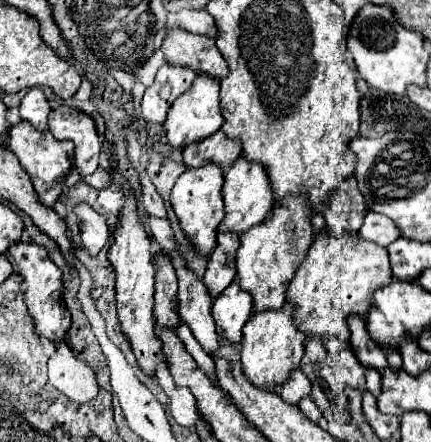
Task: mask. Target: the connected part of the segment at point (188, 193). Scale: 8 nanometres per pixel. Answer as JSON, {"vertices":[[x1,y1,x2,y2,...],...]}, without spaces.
{"vertices":[[209,164,195,170,185,170,171,190,171,206,179,218,181,230,195,248,195,252,205,258,211,256,213,248,217,246,217,226,223,220,221,188,223,188,223,168,219,168,217,164]]}

